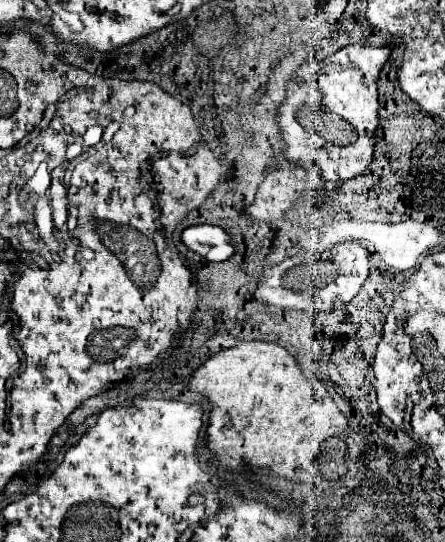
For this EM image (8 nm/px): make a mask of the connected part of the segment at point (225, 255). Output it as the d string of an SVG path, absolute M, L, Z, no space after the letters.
M188 226L182 232L182 242L208 262L224 262L234 254L234 246L230 244L230 236L218 226Z

